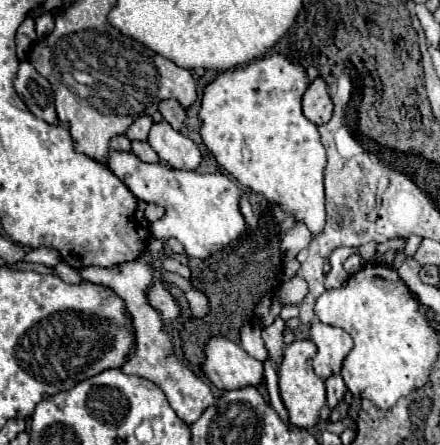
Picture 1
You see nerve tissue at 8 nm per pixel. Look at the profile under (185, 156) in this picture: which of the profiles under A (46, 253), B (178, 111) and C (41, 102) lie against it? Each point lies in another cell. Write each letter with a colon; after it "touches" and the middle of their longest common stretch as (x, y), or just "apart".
A: apart
B: touches (170, 125)
C: apart

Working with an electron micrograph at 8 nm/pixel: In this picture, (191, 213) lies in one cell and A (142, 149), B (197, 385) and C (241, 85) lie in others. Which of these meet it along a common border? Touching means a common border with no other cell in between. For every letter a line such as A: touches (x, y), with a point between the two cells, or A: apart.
A: touches (142, 159)
B: touches (159, 237)
C: touches (231, 177)

